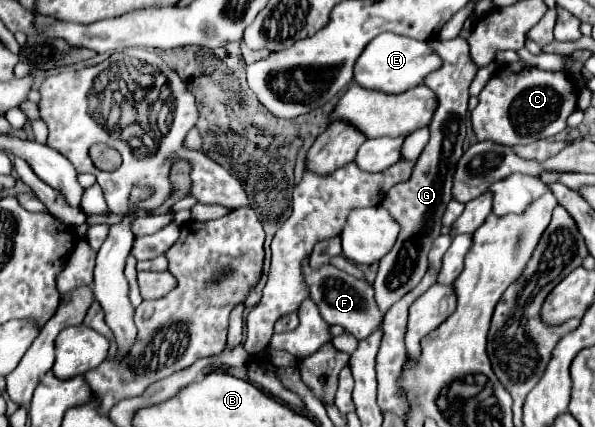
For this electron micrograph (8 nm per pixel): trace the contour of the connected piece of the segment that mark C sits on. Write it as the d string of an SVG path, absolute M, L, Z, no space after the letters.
M523 61L507 63L497 69L497 73L491 77L491 81L485 85L485 89L479 95L479 105L475 107L475 113L471 113L473 131L479 141L495 141L499 145L523 145L533 143L539 139L553 137L561 133L567 127L567 117L577 109L577 89L571 83L569 75L563 71L543 71L535 69L531 65L525 65Z

